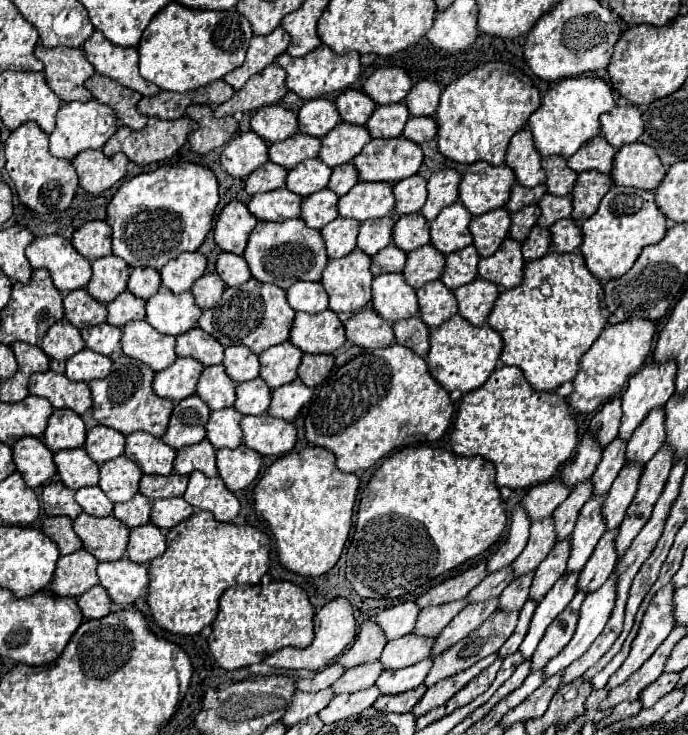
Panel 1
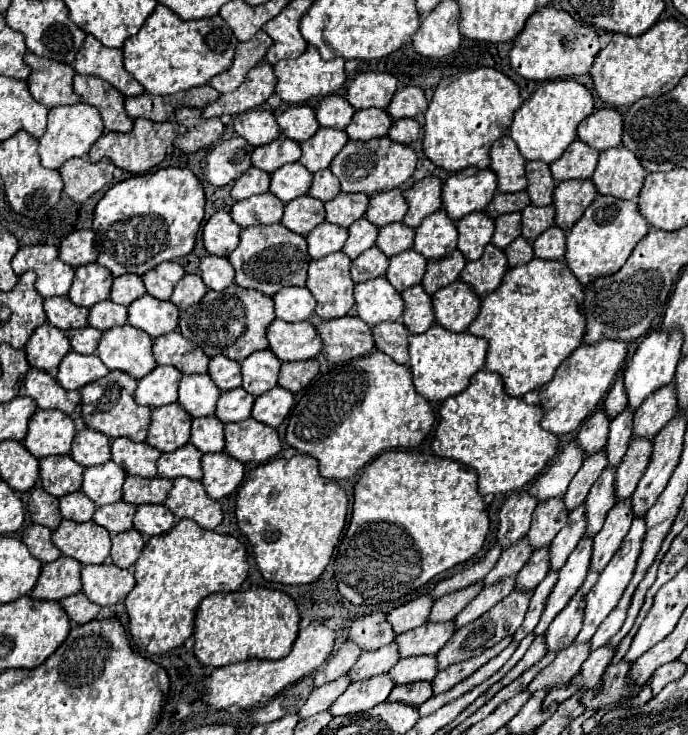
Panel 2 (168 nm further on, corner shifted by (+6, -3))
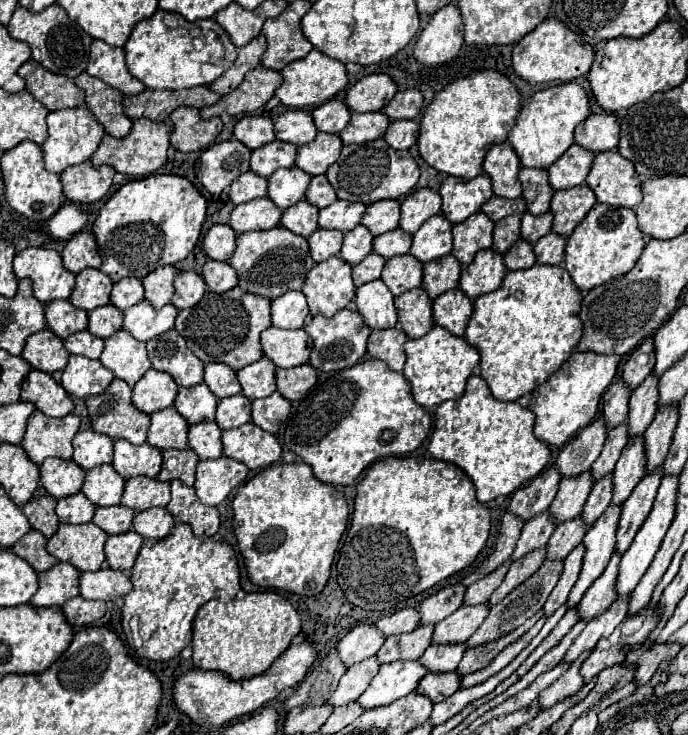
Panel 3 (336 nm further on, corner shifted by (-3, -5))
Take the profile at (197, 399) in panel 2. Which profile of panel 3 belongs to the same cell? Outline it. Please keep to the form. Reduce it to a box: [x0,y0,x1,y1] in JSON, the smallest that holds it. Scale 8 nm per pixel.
[175,384,217,424]

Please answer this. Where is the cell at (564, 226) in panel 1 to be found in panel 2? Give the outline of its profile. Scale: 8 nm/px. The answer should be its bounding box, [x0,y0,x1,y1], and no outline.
[534,226,566,260]

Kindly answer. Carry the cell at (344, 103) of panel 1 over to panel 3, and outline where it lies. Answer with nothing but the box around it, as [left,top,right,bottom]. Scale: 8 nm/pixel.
[311,98,351,134]

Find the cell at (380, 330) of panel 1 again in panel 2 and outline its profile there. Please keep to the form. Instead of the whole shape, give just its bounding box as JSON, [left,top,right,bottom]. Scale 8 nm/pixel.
[316,316,374,364]

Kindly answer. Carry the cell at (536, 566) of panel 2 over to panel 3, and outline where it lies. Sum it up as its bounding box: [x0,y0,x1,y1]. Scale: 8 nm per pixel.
[547,516,587,560]

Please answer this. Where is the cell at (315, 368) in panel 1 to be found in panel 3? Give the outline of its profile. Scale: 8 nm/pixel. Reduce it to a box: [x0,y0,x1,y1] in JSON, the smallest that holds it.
[277,364,317,400]

